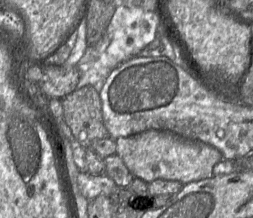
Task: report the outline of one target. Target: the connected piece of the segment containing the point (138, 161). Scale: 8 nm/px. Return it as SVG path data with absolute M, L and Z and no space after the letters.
M147 130L116 140L116 154L134 177L147 183L156 179L176 180L183 184L211 178L213 167L223 159L215 147L198 140L185 138L168 130Z

